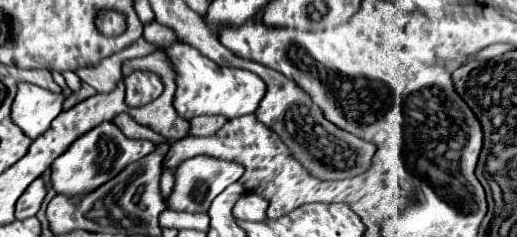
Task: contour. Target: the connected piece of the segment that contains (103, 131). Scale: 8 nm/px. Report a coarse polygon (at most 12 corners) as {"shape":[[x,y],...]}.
{"shape":[[116,124],[92,128],[54,160],[52,186],[92,192],[154,150]]}

